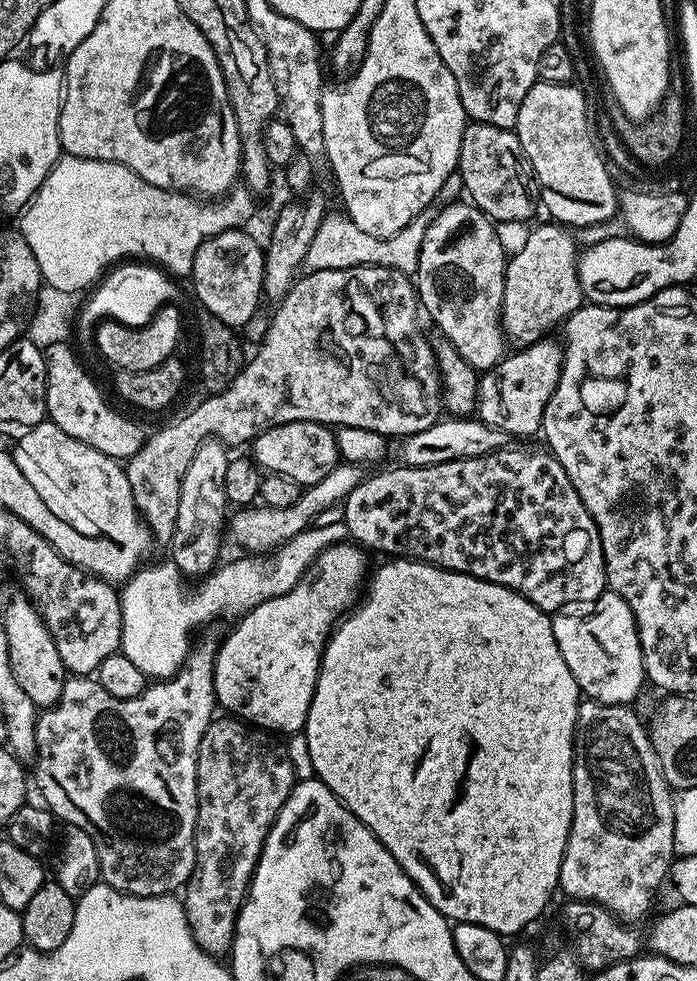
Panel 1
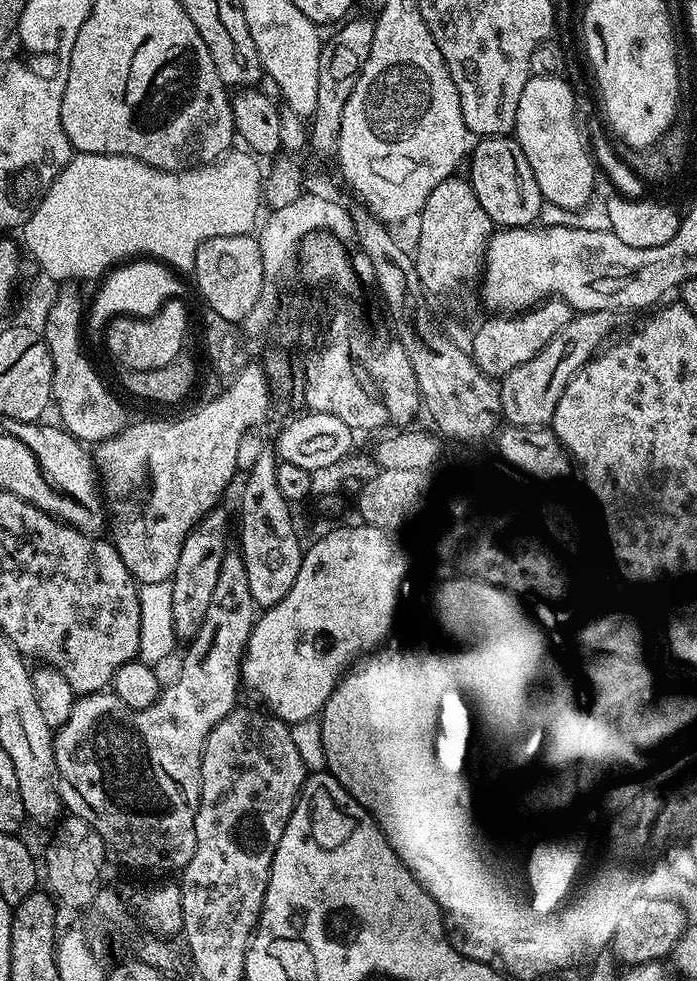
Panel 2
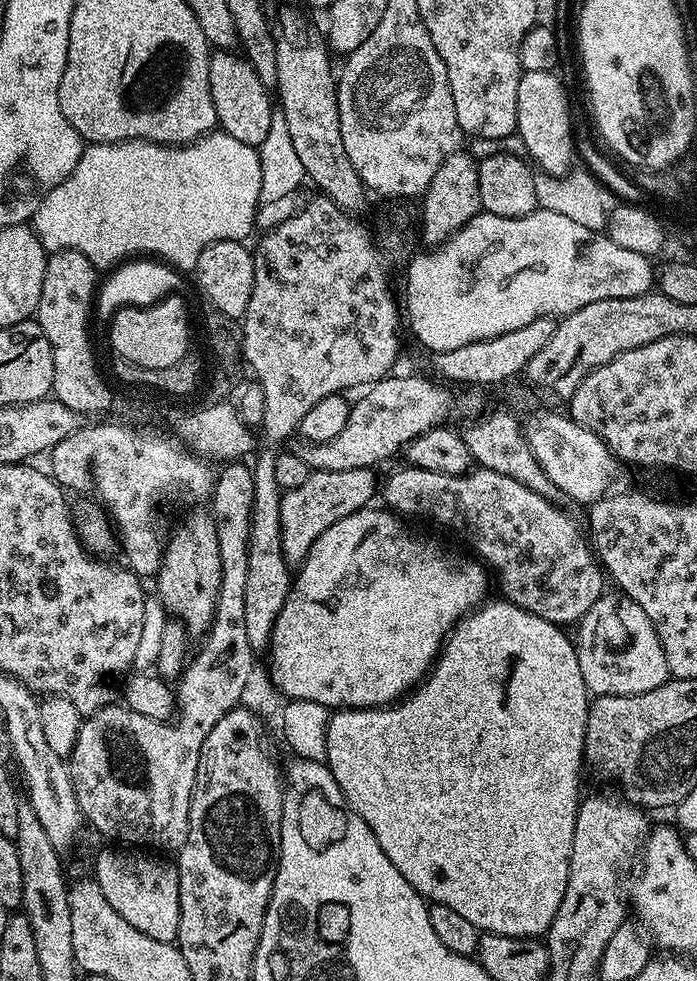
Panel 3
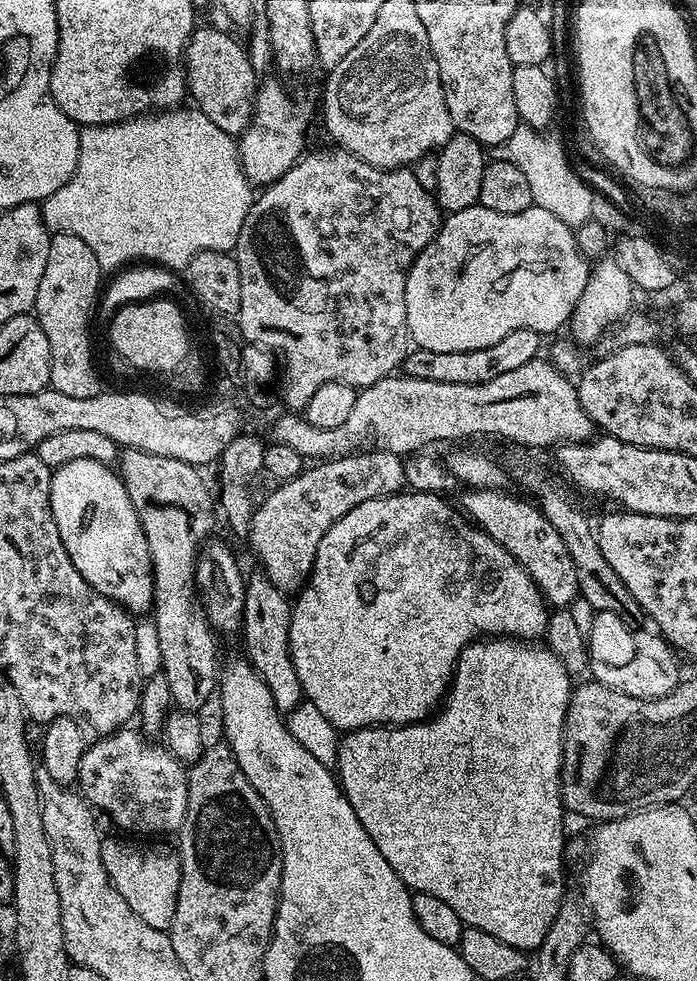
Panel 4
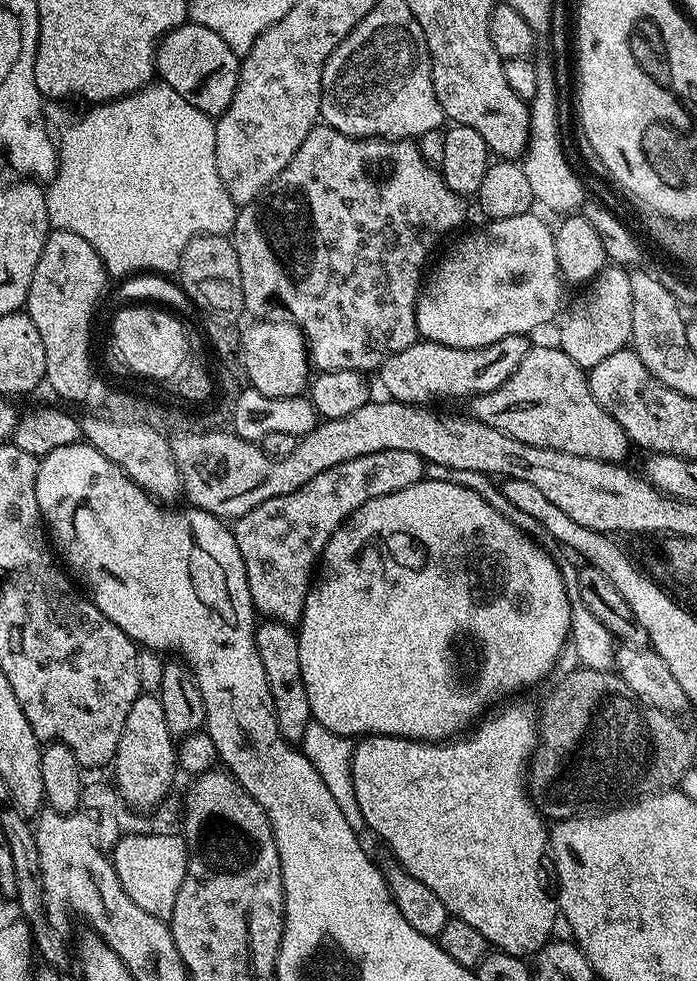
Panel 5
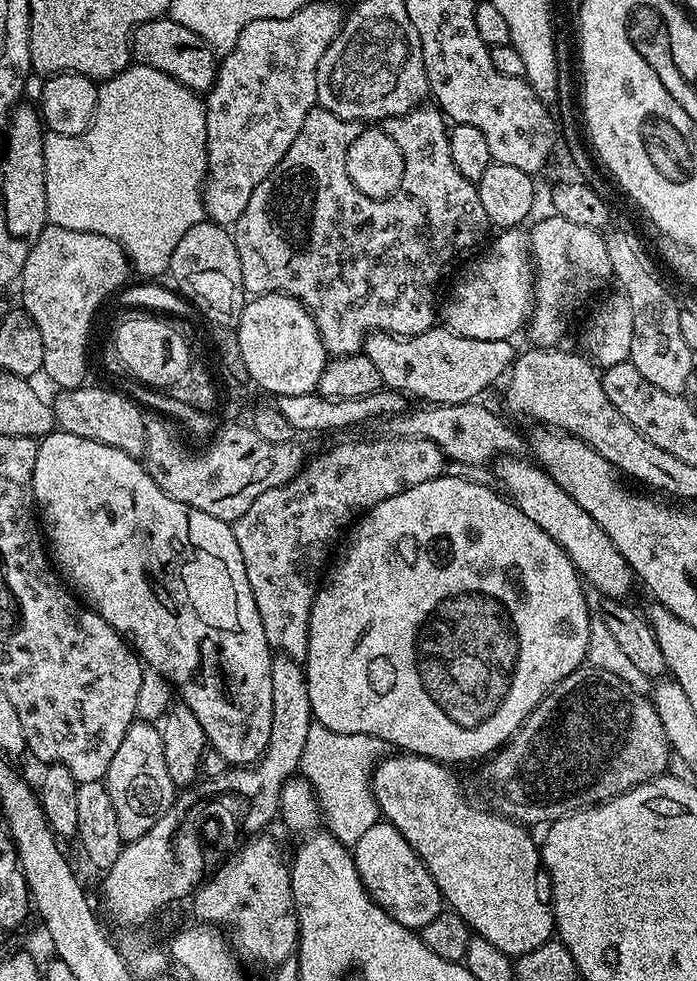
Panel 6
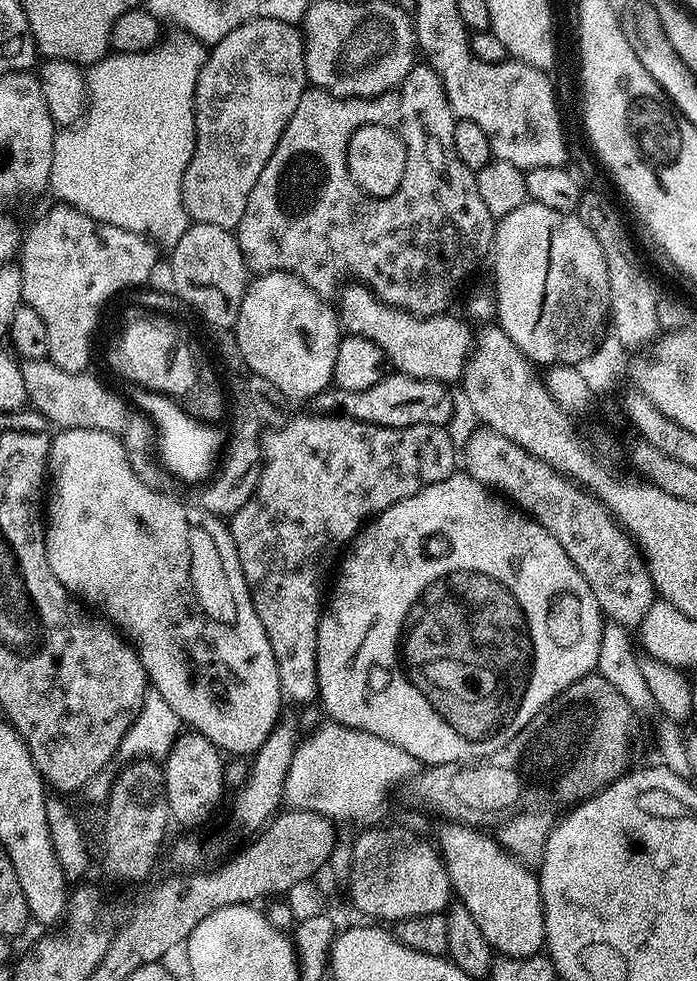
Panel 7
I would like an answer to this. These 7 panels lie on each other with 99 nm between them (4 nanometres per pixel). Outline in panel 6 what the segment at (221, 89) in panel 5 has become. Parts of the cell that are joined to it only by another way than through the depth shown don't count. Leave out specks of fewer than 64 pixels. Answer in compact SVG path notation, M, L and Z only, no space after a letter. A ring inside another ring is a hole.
M171 18L142 22L132 29L132 60L138 64L154 66L154 70L162 70L162 74L170 74L197 94L206 94L216 81L217 53L202 38L198 38L194 30L178 26L178 22Z

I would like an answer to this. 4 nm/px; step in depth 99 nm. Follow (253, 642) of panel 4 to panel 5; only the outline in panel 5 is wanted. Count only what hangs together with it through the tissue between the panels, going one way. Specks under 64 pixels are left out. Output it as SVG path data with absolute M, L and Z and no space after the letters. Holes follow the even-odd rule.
M268 618L256 625L256 649L262 658L262 670L266 670L266 682L270 698L274 702L278 730L289 742L299 742L312 720L310 702L306 698L306 686L302 682L302 662L298 662L296 632L287 624L275 618Z

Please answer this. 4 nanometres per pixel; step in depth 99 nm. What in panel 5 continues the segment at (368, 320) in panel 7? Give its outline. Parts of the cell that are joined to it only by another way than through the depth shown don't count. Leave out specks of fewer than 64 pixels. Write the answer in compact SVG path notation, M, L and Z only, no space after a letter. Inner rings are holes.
M527 335L507 336L481 348L455 348L421 339L406 350L387 357L378 369L378 377L380 376L381 386L392 395L389 397L393 401L413 406L427 405L427 400L432 400L435 396L465 396L465 398L484 396L490 390L498 390L498 386L502 386L502 382L506 382L506 378L510 378L510 374L514 374L514 370L518 370L522 358L526 358L528 353L530 347L528 340Z

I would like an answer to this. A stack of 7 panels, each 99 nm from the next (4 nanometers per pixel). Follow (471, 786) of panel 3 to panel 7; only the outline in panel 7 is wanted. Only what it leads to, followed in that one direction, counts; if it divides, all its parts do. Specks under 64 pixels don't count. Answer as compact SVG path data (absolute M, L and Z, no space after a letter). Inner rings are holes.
M444 822L439 825L440 844L438 851L448 872L448 881L452 884L455 899L478 922L482 938L501 956L534 956L545 947L544 939L544 903L540 898L540 882L537 873L529 865L518 860L499 843L496 838L487 836L487 831L476 826Z

